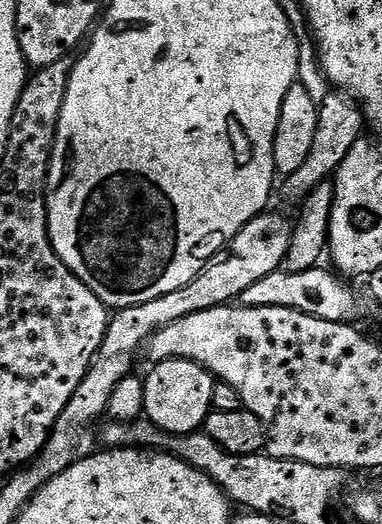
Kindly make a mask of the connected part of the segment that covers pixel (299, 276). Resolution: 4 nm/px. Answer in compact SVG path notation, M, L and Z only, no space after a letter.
M325 267L291 273L278 271L247 287L239 301L247 307L287 307L303 311L303 315L315 315L315 319L327 319L327 323L351 325L360 322L360 317L365 313L360 295L351 286L343 285L337 279L338 274L333 273L328 273Z

